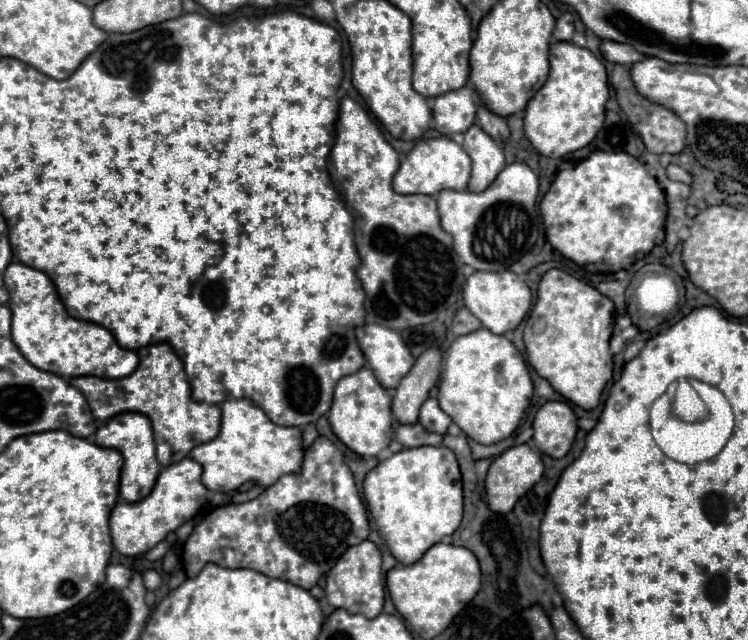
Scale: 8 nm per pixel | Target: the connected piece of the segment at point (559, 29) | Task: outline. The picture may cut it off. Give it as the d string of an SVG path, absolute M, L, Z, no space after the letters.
M566 12L558 18L558 24L554 28L554 40L570 40L574 34L574 24L572 24L572 14Z

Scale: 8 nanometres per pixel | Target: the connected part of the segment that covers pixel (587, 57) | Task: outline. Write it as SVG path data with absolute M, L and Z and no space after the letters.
M554 42L550 46L548 80L524 110L524 134L542 156L562 158L588 146L596 138L604 124L606 100L608 76L602 62L588 48L572 42Z

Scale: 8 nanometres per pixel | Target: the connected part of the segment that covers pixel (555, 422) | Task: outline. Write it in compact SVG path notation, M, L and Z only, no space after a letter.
M546 402L538 408L532 428L532 440L536 442L538 450L552 458L562 458L568 454L574 442L578 424L576 414L566 402Z

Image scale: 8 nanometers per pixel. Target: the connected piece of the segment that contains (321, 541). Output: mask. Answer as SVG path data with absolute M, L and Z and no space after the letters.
M318 436L316 442L304 452L302 470L298 474L284 474L276 484L266 488L250 502L226 504L212 510L186 540L182 564L190 578L194 578L208 562L214 562L224 568L250 568L270 578L286 580L310 590L332 568L332 564L336 564L346 548L366 540L368 532L370 526L366 508L360 500L354 476L346 466L342 452L326 436Z

